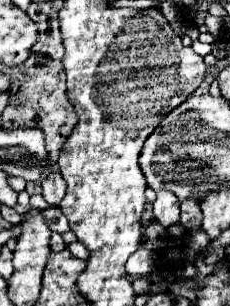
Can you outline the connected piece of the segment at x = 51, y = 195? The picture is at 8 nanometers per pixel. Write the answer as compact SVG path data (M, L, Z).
M53 171L53 173L49 173L45 179L43 179L43 197L45 197L45 201L49 203L49 205L59 205L59 201L63 199L63 195L65 195L65 181L63 181L63 177L61 177L61 173L59 171Z

